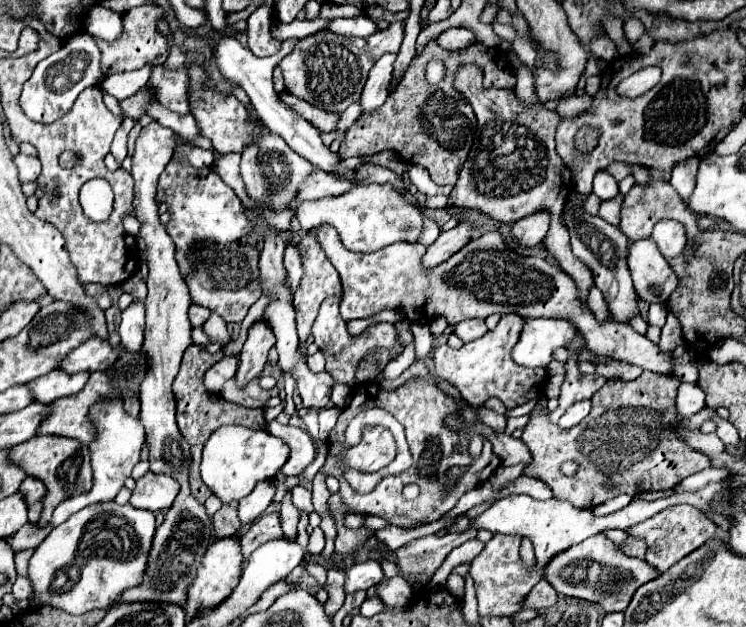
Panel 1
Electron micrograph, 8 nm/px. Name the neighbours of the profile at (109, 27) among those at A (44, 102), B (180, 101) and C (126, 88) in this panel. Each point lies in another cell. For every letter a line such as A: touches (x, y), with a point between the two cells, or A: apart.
A: touches (88, 32)
B: apart
C: apart

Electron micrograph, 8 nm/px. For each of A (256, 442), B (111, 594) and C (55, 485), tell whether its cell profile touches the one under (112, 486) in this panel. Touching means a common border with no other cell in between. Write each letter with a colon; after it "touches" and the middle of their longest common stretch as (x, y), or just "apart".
A: apart
B: touches (80, 510)
C: touches (79, 494)

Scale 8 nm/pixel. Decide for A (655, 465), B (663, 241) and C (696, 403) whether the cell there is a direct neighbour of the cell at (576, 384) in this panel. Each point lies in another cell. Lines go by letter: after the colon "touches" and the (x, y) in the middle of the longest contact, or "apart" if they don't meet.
A: touches (598, 389)
B: apart
C: apart

